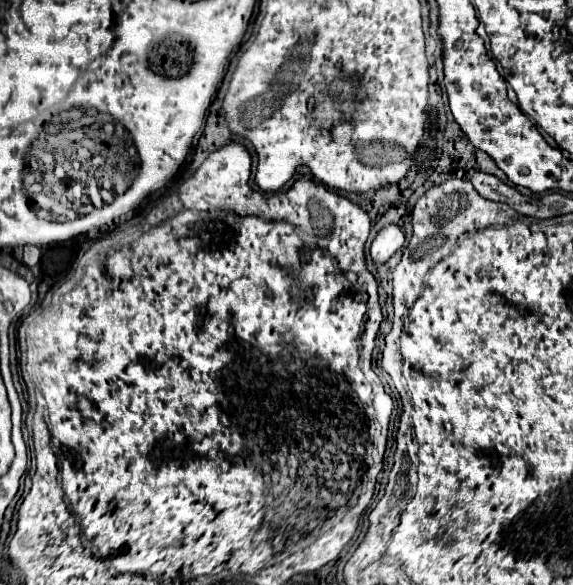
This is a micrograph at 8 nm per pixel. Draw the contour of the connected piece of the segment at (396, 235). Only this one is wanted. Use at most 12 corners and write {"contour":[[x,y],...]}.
{"contour":[[395,224],[385,226],[371,244],[377,266],[403,246],[405,234]]}

